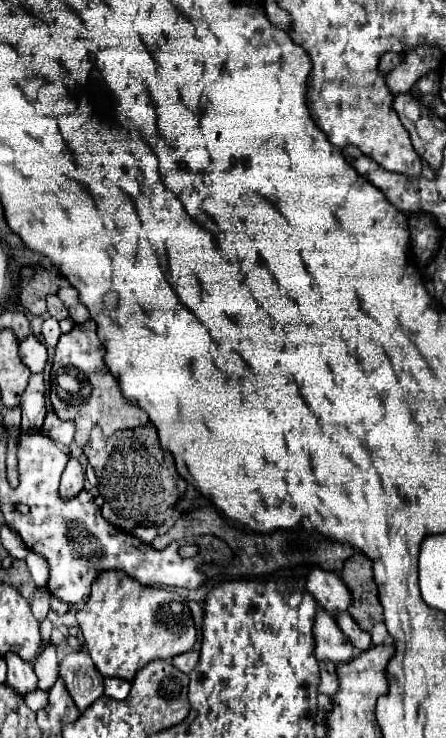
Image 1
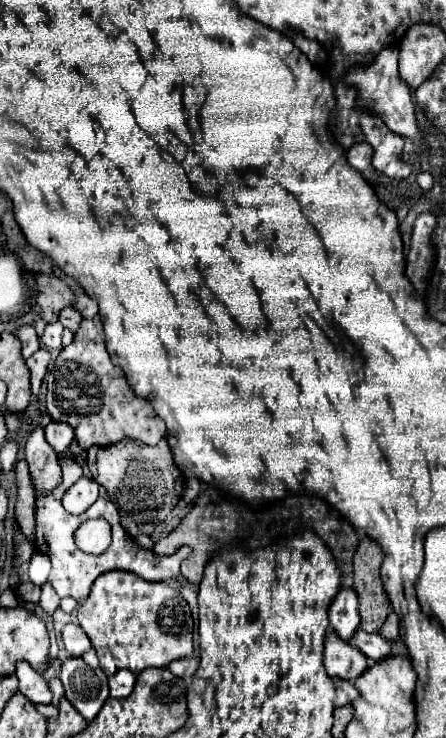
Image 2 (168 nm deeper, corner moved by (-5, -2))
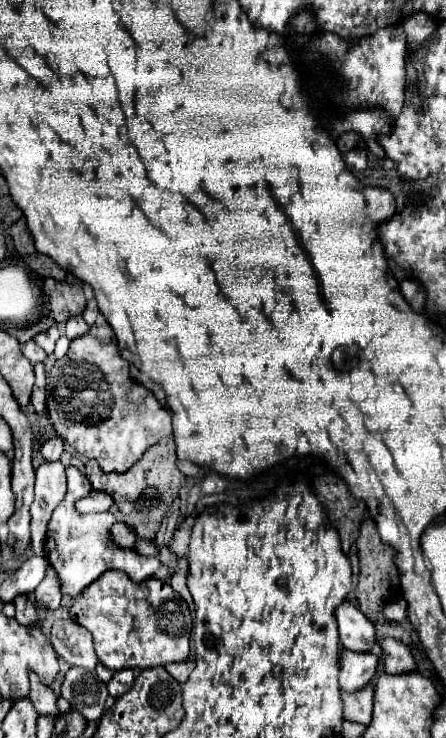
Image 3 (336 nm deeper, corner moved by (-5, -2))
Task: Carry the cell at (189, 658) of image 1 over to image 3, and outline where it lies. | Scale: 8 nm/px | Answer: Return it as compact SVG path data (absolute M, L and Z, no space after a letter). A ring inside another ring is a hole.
M192 660L176 662L176 664L166 666L166 670L168 670L168 674L170 674L172 678L176 678L178 682L186 682L186 680L188 680L188 676L190 676L190 672L194 670L194 662L192 662Z

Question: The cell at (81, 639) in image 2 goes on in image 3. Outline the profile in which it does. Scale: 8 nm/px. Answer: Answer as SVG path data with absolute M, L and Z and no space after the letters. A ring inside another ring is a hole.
M56 620L50 632L50 642L60 658L70 666L94 670L98 658L92 648L92 634L74 620Z

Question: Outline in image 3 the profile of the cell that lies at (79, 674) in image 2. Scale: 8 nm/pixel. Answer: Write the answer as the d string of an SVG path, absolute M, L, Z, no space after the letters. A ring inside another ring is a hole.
M70 668L60 690L70 706L78 710L86 720L100 720L108 690L94 670Z

